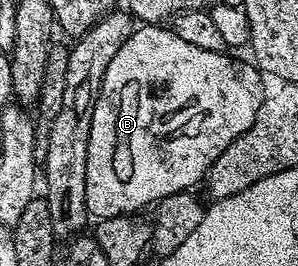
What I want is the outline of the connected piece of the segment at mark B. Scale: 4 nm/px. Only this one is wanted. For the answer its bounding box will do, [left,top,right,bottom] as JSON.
[86,24,264,220]

